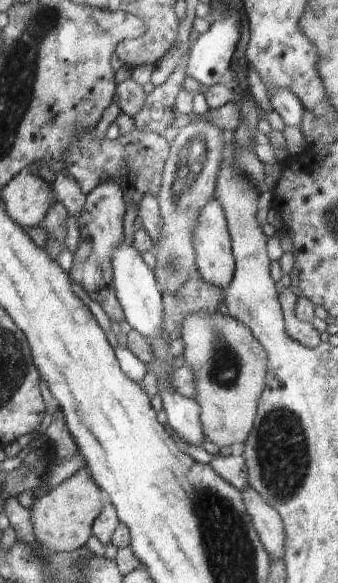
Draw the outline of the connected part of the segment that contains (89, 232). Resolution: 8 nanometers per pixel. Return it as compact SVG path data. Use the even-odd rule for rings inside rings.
M103 179L86 196L83 212L77 218L79 221L80 240L79 248L73 259L72 275L74 282L79 283L88 293L90 298L101 305L107 316L115 321L124 320L124 311L113 284L113 254L119 248L123 236L123 190L115 179Z

